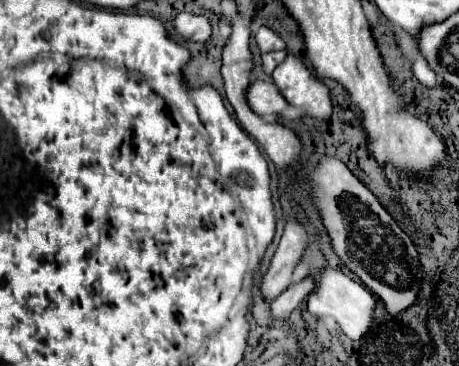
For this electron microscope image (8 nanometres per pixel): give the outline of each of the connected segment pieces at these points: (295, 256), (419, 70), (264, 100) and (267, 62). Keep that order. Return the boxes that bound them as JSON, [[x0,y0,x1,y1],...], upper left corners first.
[[262,218,310,298],[412,52,436,86],[246,80,288,120],[261,50,288,74]]

